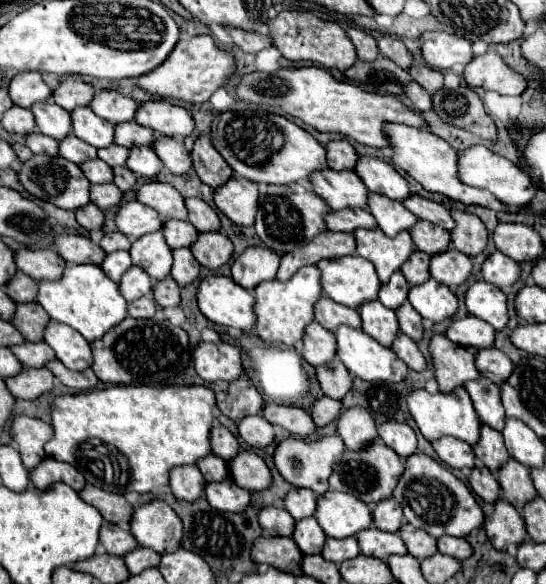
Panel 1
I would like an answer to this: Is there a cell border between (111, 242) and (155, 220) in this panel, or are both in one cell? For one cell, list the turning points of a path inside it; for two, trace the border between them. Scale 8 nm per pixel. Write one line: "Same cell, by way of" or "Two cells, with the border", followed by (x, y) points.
Two cells, with the border (118, 230), (119, 232), (124, 233), (126, 237), (129, 237), (131, 238), (131, 240), (133, 240)

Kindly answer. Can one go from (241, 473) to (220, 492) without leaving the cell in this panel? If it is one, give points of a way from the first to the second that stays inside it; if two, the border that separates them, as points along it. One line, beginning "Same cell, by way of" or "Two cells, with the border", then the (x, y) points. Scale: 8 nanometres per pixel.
Two cells, with the border (230, 477), (234, 480), (234, 483), (237, 483), (240, 487), (243, 487), (244, 489), (251, 491), (252, 493)

